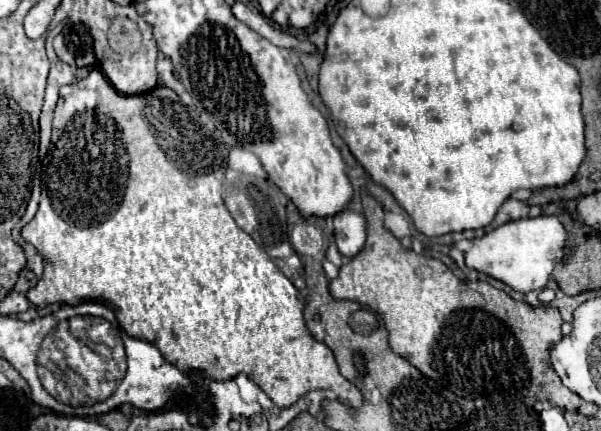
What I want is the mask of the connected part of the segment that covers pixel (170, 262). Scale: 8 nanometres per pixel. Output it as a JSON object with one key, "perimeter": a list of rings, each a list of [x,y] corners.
{"perimeter":[[[92,70],[86,78],[62,86],[60,88],[60,100],[54,110],[54,126],[52,126],[52,144],[48,148],[44,170],[42,170],[42,200],[36,216],[32,222],[28,222],[22,228],[22,238],[30,242],[38,254],[44,258],[44,274],[32,290],[28,290],[28,300],[40,308],[50,304],[82,304],[82,302],[100,302],[104,306],[112,306],[110,310],[116,314],[116,320],[120,328],[140,340],[152,342],[162,356],[174,364],[182,372],[200,370],[210,380],[230,380],[236,374],[244,372],[250,376],[270,398],[276,406],[286,408],[294,404],[300,396],[304,396],[310,390],[328,388],[336,394],[336,398],[350,406],[358,408],[362,404],[360,390],[350,384],[336,366],[332,350],[314,340],[304,324],[304,298],[294,288],[294,284],[276,268],[276,264],[270,260],[270,256],[244,232],[236,226],[234,218],[226,210],[222,202],[222,184],[224,184],[224,172],[226,172],[226,144],[216,142],[200,124],[194,122],[190,116],[188,106],[178,98],[178,94],[166,86],[156,86],[154,90],[138,96],[126,96],[120,94],[108,78]]]}

